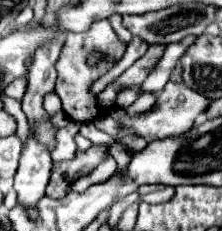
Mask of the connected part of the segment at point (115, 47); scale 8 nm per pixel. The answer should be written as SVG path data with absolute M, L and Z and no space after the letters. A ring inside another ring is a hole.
M97 20L91 24L89 30L75 34L75 32L67 32L67 40L63 46L63 54L59 56L59 62L55 64L57 68L57 84L55 84L55 92L61 98L63 104L63 112L67 114L67 118L71 118L73 122L79 124L87 124L87 122L95 122L101 114L101 102L99 96L93 94L91 86L103 76L107 74L125 54L125 42L119 40L119 36L115 34L115 30L111 28L109 20ZM91 54L101 54L99 62L95 62L93 66L87 62L87 58Z

